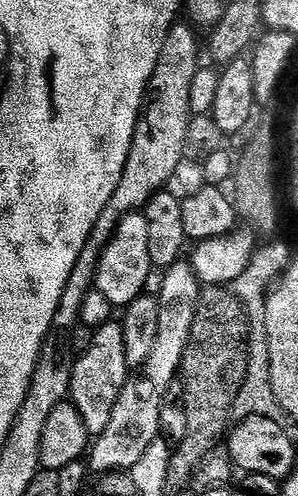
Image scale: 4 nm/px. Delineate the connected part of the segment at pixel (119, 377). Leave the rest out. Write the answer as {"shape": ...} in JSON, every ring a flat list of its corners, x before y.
{"shape":[[109,322,103,325,96,334,89,350,74,365,71,377,73,383,74,403,82,411,82,416,90,435,98,436,107,428,126,385,131,380,131,369,126,354,126,336,124,325,120,322]]}

